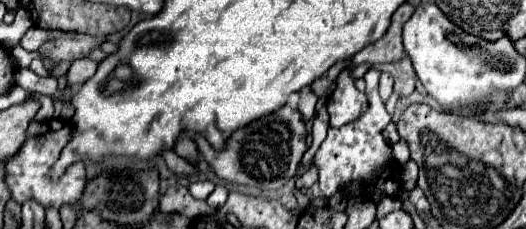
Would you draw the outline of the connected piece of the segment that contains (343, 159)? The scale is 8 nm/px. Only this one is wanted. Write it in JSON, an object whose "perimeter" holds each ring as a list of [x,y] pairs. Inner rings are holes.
{"perimeter":[[[369,69],[365,73],[365,83],[367,83],[365,95],[367,95],[367,101],[369,101],[367,111],[359,119],[339,127],[339,129],[331,127],[329,133],[327,133],[327,139],[321,143],[319,151],[313,157],[313,165],[319,169],[319,187],[321,187],[325,197],[331,197],[333,193],[337,193],[339,187],[347,181],[365,183],[367,193],[369,195],[375,193],[377,197],[395,195],[401,189],[401,181],[399,181],[401,169],[397,167],[397,163],[393,159],[391,147],[385,143],[385,139],[381,135],[385,125],[391,121],[391,115],[387,113],[383,101],[379,99],[377,81],[379,81],[379,71]],[[375,173],[377,173],[377,177],[371,179]]]}

